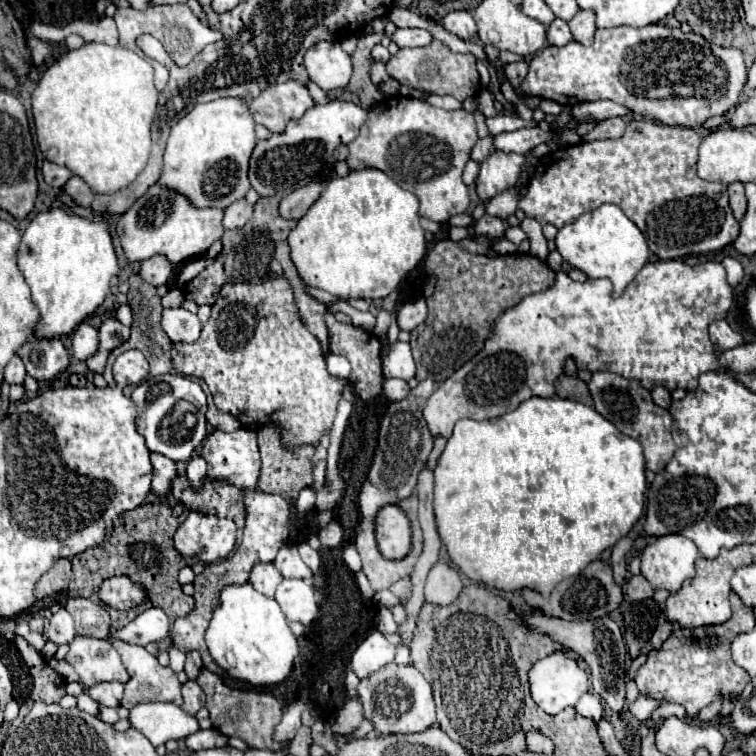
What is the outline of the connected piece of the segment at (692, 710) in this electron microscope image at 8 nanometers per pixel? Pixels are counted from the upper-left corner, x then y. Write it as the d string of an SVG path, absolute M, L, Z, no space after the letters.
M732 592L732 618L724 624L700 626L696 632L688 628L674 628L670 638L658 650L648 652L646 664L640 666L636 674L636 684L640 694L658 700L660 704L678 702L686 708L686 718L694 718L704 706L708 706L716 696L740 698L744 686L750 682L750 676L732 662L730 644L732 640L754 628L754 614L750 606L744 606L742 600Z

